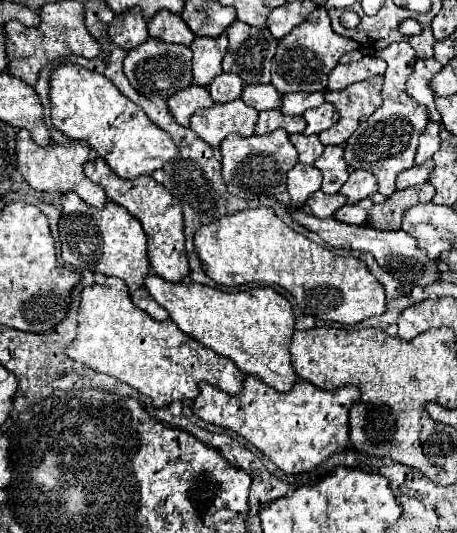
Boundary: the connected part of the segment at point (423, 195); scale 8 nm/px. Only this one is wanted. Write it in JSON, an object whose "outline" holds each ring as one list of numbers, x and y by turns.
{"outline":[[424,183,422,187,410,187,402,191,394,191,382,205,374,205,368,215,368,225,374,229,400,229,402,211,410,209,418,203,428,203,434,197,434,187,430,183]]}

